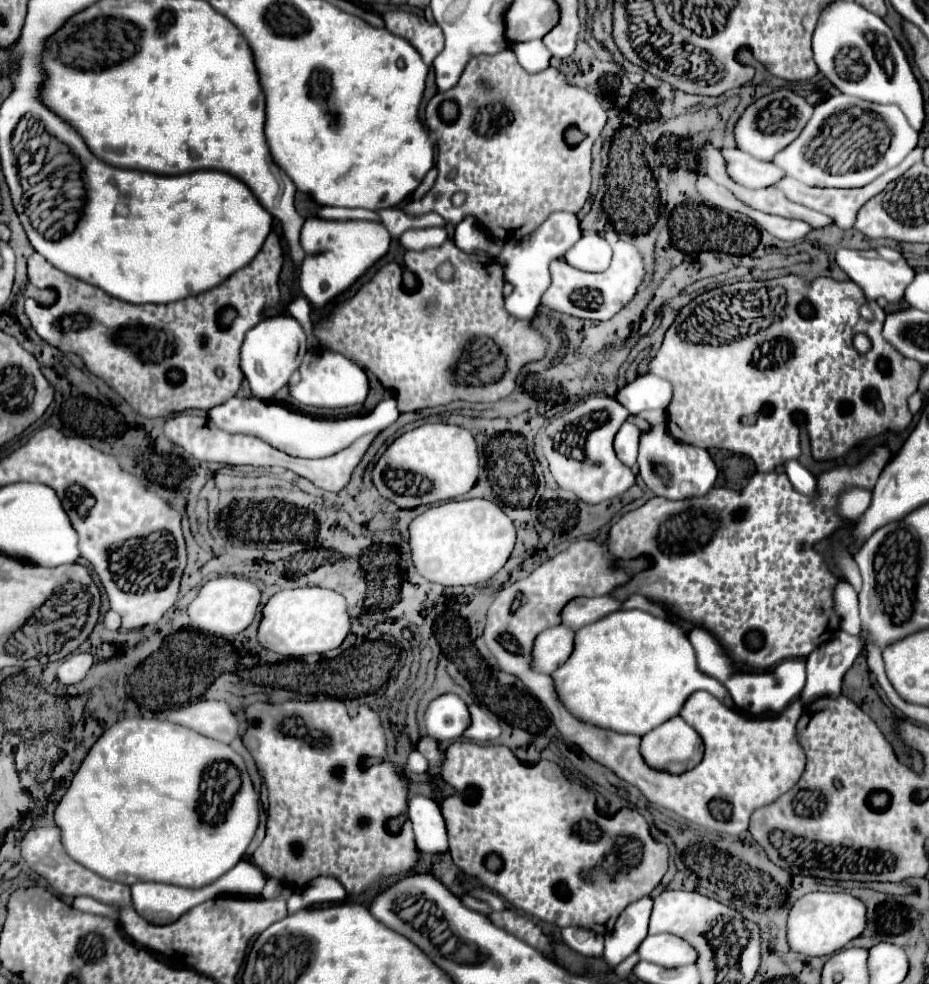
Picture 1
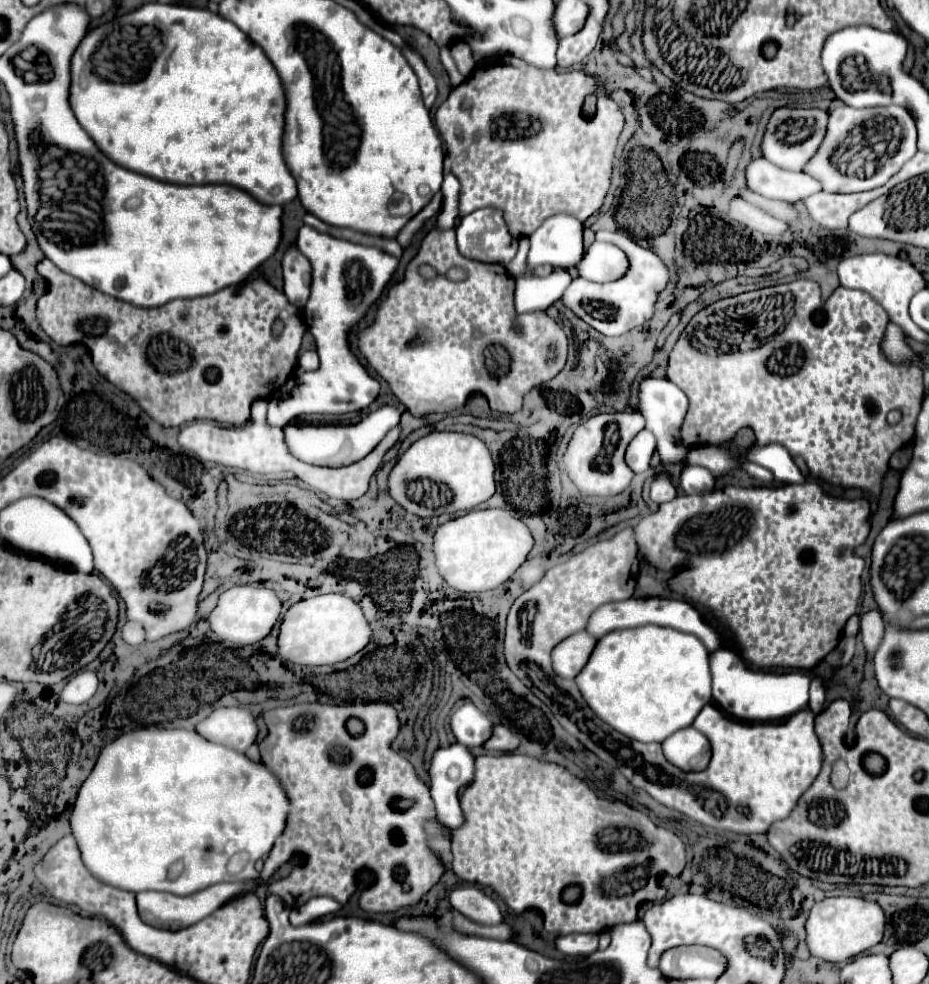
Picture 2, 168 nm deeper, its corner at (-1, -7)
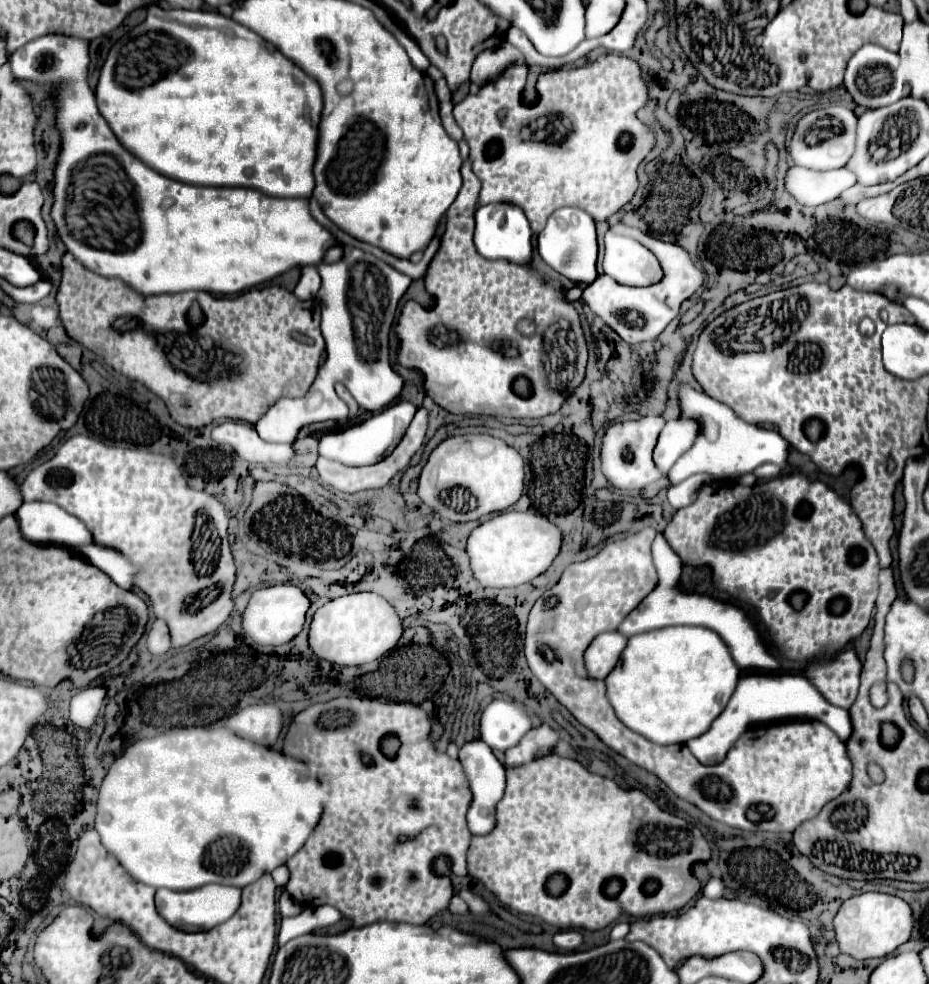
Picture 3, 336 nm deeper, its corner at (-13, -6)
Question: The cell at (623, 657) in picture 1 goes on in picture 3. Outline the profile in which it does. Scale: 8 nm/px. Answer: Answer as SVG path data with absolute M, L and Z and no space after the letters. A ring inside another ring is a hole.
M663 627L629 637L619 663L605 677L605 685L611 707L631 731L637 731L653 743L685 743L703 735L711 721L725 709L735 691L737 677L739 667L715 631L705 627Z

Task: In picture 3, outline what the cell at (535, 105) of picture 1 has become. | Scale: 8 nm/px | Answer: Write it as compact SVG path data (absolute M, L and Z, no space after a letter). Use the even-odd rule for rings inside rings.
M603 55L579 69L545 71L537 77L537 101L531 103L523 99L527 73L527 65L511 65L495 81L485 83L479 93L467 95L453 109L455 121L463 129L469 145L473 173L481 179L479 205L519 205L533 233L545 227L545 221L555 209L567 205L587 211L595 221L605 221L633 197L637 189L637 165L655 143L653 133L637 119L637 109L647 103L647 85L641 79L639 65L621 55ZM621 133L633 135L629 149L619 149Z

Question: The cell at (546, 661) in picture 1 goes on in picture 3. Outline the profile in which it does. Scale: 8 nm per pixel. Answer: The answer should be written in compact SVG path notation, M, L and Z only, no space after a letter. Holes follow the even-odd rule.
M617 631L597 635L583 653L587 675L591 679L607 677L607 673L611 673L611 669L619 661L619 653L625 649L625 645L627 639Z

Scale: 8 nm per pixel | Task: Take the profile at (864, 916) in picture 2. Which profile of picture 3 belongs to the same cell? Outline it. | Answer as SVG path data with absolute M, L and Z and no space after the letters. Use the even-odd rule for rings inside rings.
M861 893L843 901L833 919L833 929L841 953L855 959L885 957L911 935L911 907L903 899L893 895Z

